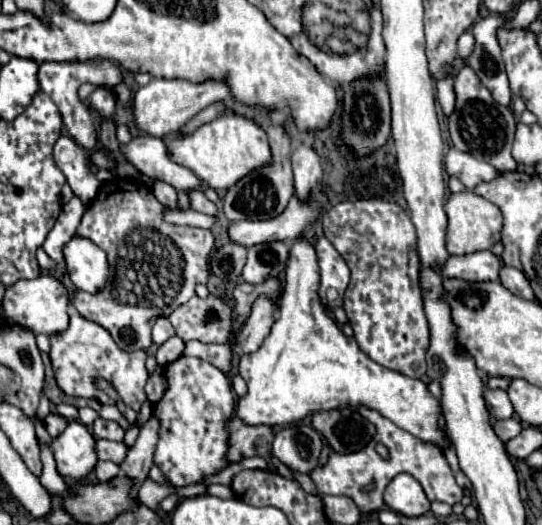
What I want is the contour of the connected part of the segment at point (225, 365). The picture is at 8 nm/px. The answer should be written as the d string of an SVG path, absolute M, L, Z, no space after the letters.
M187 341L185 343L185 351L183 355L187 357L199 357L203 361L209 361L211 365L215 365L217 369L221 369L223 373L227 373L231 369L231 341L227 343L199 343L199 341Z

